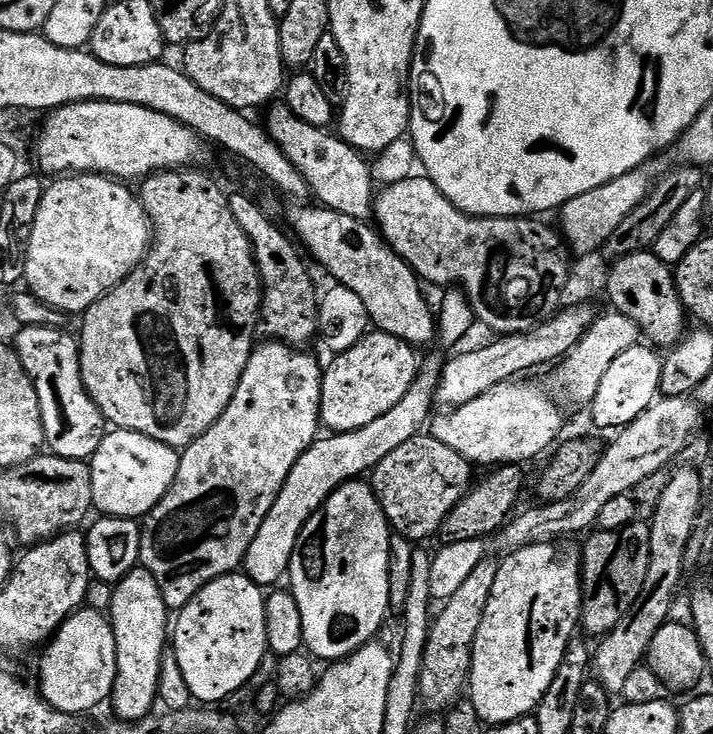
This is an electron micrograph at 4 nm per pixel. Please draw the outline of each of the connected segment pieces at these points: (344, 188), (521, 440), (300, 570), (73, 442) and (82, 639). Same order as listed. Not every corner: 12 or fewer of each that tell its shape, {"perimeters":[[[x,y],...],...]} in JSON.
{"perimeters":[[[287,103],[268,135],[317,201],[367,221],[367,159],[339,135],[302,122]],[[507,380],[433,415],[473,466],[524,466],[561,439],[538,385]],[[341,485],[286,576],[303,647],[345,660],[388,616],[388,518]],[[21,327],[47,451],[91,461],[106,421],[84,388],[77,337]],[[81,607],[43,649],[38,691],[61,714],[112,695],[114,624]]]}

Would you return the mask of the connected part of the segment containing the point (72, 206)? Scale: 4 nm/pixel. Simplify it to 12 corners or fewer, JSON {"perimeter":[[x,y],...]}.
{"perimeter":[[64,174],[43,189],[27,291],[83,314],[152,246],[127,183]]}

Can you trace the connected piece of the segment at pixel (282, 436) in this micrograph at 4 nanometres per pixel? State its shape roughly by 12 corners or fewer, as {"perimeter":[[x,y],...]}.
{"perimeter":[[253,347],[143,517],[169,597],[235,573],[321,435],[322,364]]}

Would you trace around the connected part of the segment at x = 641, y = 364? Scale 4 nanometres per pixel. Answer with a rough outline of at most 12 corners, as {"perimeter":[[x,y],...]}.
{"perimeter":[[644,342],[618,354],[590,411],[625,428],[660,396],[661,353]]}

